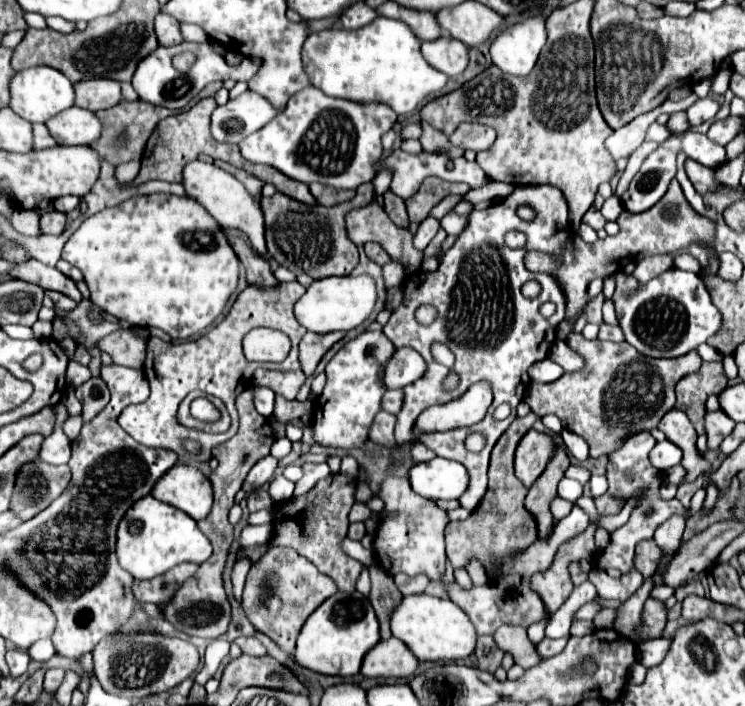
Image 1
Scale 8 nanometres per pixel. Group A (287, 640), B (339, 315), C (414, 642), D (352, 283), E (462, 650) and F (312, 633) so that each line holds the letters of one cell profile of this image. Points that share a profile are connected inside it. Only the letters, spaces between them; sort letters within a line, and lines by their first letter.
A
B D
C E
F

